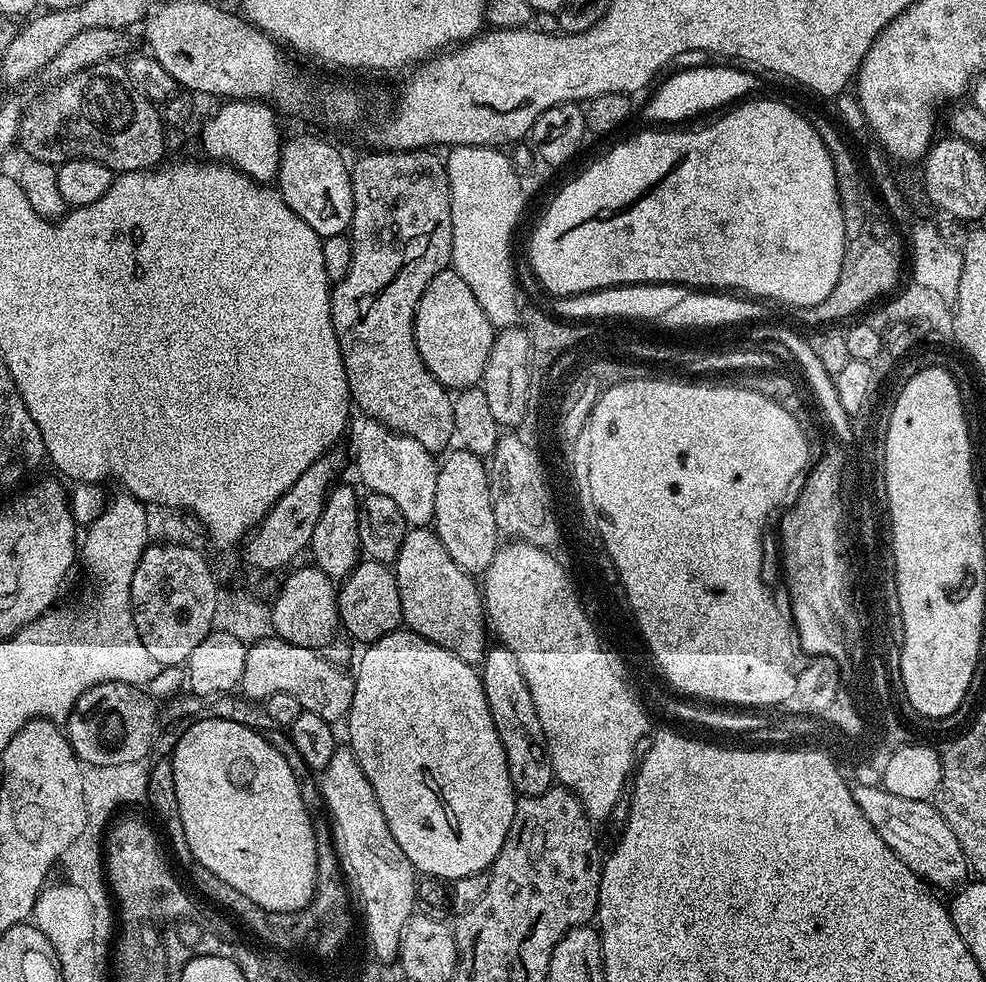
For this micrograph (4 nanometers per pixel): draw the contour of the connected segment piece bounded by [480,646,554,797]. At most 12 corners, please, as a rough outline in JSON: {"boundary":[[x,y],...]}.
{"boundary":[[512,651],[480,680],[521,797],[554,784],[542,722]]}

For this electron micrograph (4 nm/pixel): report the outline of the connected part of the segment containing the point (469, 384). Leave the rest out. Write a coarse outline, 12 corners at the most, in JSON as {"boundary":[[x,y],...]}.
{"boundary":[[455,268],[416,307],[422,362],[443,388],[477,387],[496,341]]}

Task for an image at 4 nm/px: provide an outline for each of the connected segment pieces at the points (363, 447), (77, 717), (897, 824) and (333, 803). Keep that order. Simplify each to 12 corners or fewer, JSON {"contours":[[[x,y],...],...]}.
{"contours":[[[363,414],[346,429],[365,489],[431,525],[437,457]],[[108,681],[66,721],[81,765],[151,753],[158,712],[147,691]],[[862,783],[852,797],[882,842],[933,889],[969,879],[935,803]],[[351,748],[319,773],[368,940],[395,953],[418,873]]]}

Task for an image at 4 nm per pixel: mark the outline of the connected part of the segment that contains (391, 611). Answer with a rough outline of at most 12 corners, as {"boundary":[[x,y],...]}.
{"boundary":[[361,559],[338,588],[345,633],[364,646],[404,624],[395,571]]}

